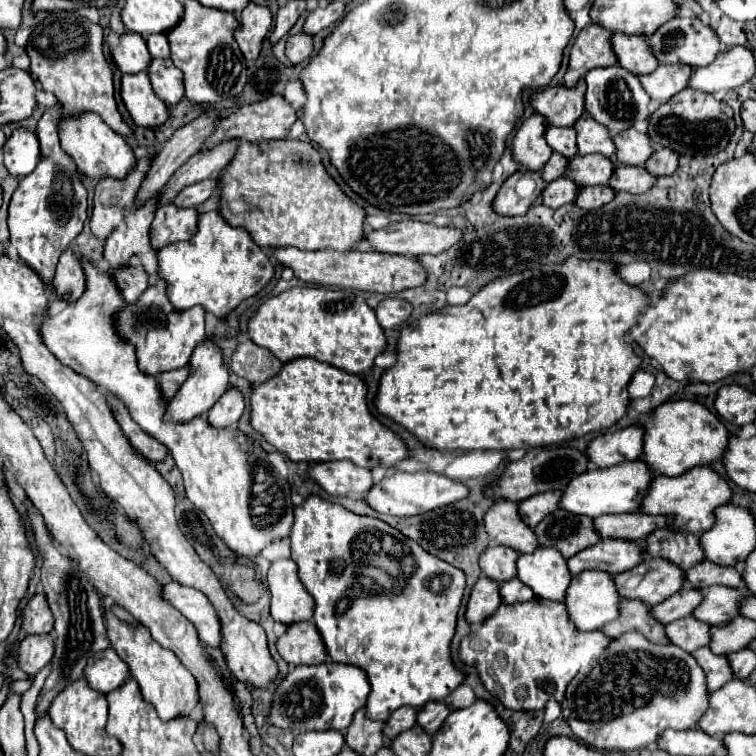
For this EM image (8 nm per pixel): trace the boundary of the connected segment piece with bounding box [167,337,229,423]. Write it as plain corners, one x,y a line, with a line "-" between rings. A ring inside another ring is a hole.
207,337
205,341
201,341
193,355
191,355
191,373
187,377
187,381
181,385
181,389
177,391
177,395
169,401
169,411
167,411
167,419
171,421
179,421
179,423
185,423
185,421
191,421
193,417
197,415
205,415
211,405
223,395
223,391
229,387
229,369
225,367
225,361
223,361
223,353
221,353
221,347
211,339

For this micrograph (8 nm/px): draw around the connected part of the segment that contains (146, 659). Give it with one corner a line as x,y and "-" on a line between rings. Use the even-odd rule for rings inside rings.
103,605
103,611
105,611
105,625
107,625
107,637
111,641
111,647
129,665
131,677
137,679
143,699
147,703
151,703
157,709
159,717
165,721
173,719
175,715
189,715
197,707
195,677
181,665
181,661
175,657
175,653
161,647
151,637
147,627
143,627
141,623
133,627
131,623
121,621
119,617
115,617
111,613
111,609
107,605

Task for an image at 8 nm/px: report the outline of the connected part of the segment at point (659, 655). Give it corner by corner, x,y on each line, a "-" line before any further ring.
627,633
621,635
619,639
611,641
611,647
607,647
607,651
603,651
603,655
599,659
595,659
595,663
591,663
587,669
579,671
579,675
575,675
575,679
567,685
567,693
565,693
565,705
569,707
571,715
569,715
569,725
575,733
577,739
581,739
583,743
601,749
601,751
635,751
635,749
645,749
649,745
655,745
661,737
661,733
665,729
693,729
699,725
699,719
703,717
703,713
709,707
709,691
707,691
707,681
705,681
705,671
699,667
699,663
695,661
695,657
687,651
683,651
677,645
655,645
649,639
645,639
639,633

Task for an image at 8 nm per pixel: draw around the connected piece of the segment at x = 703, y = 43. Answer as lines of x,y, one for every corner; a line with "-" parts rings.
675,17
667,23
663,23
653,35
651,35
651,49
655,53
655,57
659,59
659,63
685,63
691,67
703,67
715,61
721,45
719,45
719,37
717,33
703,25
697,17

